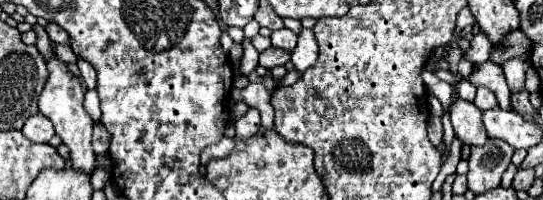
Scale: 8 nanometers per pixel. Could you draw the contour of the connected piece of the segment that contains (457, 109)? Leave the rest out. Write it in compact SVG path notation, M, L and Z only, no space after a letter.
M454 99L450 109L450 121L454 127L456 137L466 145L482 145L486 143L488 135L482 123L482 111L464 99Z

